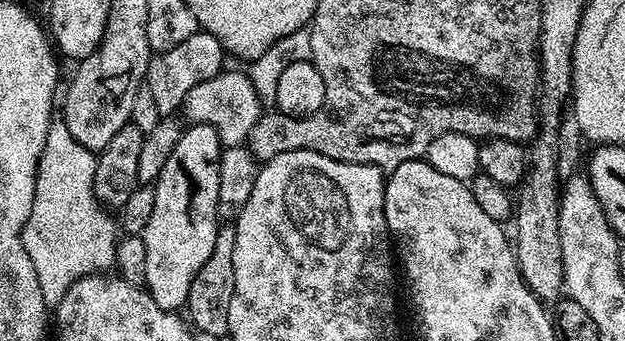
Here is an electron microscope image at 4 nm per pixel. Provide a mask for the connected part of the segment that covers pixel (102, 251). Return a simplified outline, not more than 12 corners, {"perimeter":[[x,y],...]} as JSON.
{"perimeter":[[50,124],[21,236],[49,307],[116,264],[96,154]]}

